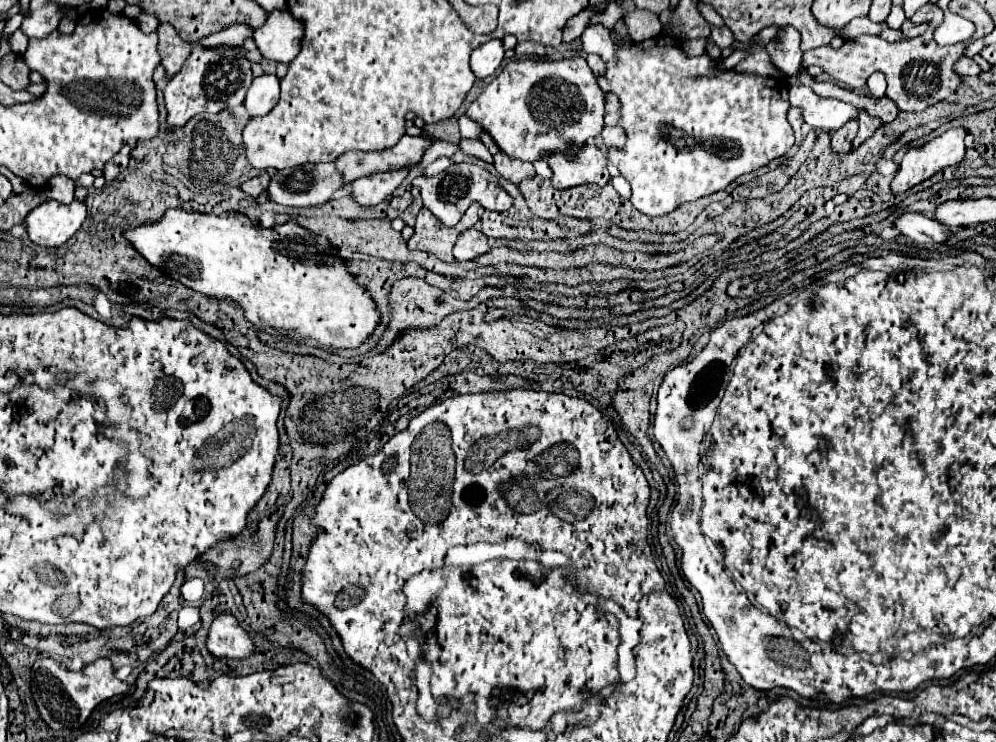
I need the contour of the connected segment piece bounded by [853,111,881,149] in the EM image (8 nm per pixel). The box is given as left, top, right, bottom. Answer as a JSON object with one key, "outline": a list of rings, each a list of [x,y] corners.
{"outline":[[[859,113],[859,133],[853,139],[853,149],[857,149],[859,145],[863,145],[877,129],[881,127],[881,121],[875,121],[875,117],[867,117],[867,113]]]}

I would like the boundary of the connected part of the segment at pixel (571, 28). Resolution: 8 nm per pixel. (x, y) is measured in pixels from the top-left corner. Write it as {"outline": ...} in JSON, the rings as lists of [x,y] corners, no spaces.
{"outline":[[[589,7],[587,11],[579,13],[579,17],[571,17],[571,21],[567,21],[567,25],[565,25],[565,29],[563,29],[563,41],[565,41],[565,43],[571,43],[571,41],[575,41],[577,37],[581,37],[581,33],[587,29],[587,19],[589,19],[591,15],[595,15],[595,9]]]}

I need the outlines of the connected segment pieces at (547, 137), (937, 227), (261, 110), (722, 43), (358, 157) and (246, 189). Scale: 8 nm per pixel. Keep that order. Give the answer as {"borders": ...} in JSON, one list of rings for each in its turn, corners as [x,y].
{"borders":[[[[583,57],[559,59],[559,61],[509,61],[503,71],[483,89],[477,101],[471,103],[467,117],[475,119],[497,143],[497,147],[511,159],[519,161],[539,161],[553,153],[561,153],[567,159],[573,159],[573,147],[583,147],[593,141],[601,129],[605,115],[605,93],[597,85],[595,75],[591,73]]],[[[903,213],[895,221],[895,227],[917,243],[945,243],[949,239],[939,221],[921,213]]],[[[261,75],[253,79],[247,97],[245,107],[251,117],[267,115],[279,101],[279,79],[277,75]]],[[[711,25],[711,41],[719,45],[721,49],[727,49],[735,39],[731,37],[731,31],[727,27],[713,27]]],[[[403,135],[399,139],[399,143],[393,145],[391,149],[345,153],[343,157],[339,157],[339,161],[335,161],[335,167],[341,173],[345,183],[353,183],[359,177],[415,165],[421,161],[421,157],[429,145],[431,145],[431,141],[425,135],[421,135],[421,137]]],[[[263,171],[259,177],[253,177],[253,179],[245,181],[245,183],[241,183],[239,189],[243,193],[247,193],[249,197],[257,197],[257,195],[263,193],[263,189],[267,189],[267,181],[269,181],[269,175]]]]}

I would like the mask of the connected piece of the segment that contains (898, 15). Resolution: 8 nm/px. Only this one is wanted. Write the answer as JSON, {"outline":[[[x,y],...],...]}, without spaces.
{"outline":[[[891,7],[891,13],[889,13],[889,17],[887,17],[887,25],[889,25],[891,29],[899,29],[899,27],[903,25],[903,21],[905,21],[903,9],[901,9],[901,7]]]}

